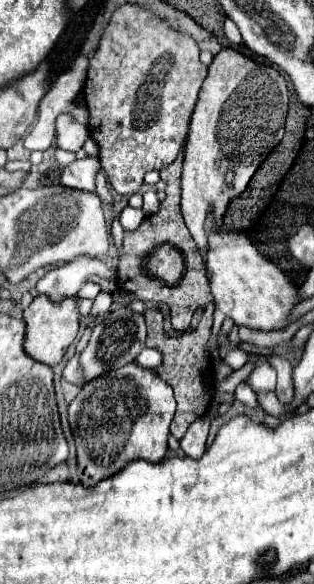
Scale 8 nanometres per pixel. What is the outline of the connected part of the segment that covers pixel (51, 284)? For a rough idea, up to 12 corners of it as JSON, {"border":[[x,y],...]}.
{"border":[[78,257],[48,271],[38,291],[60,303],[92,275],[114,279],[102,261]]}

